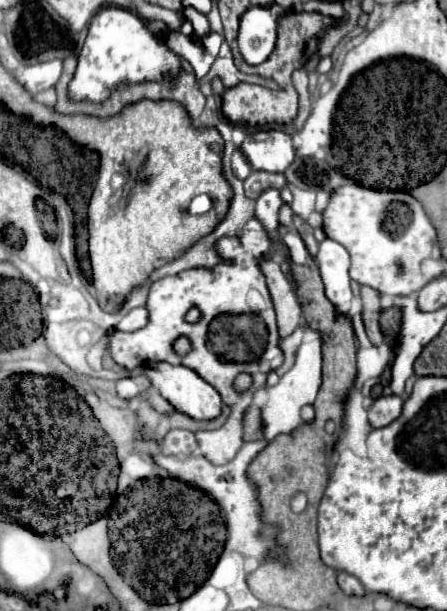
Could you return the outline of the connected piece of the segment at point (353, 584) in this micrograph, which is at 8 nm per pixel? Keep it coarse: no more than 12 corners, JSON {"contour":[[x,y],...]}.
{"contour":[[339,573],[337,583],[347,595],[365,595],[363,585],[349,573]]}

